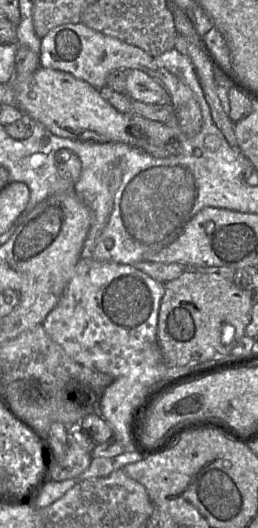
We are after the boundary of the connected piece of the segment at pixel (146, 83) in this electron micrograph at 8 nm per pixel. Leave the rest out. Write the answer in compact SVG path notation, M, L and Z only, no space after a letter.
M128 70L125 93L134 101L146 104L168 104L169 94L152 77L141 70Z

